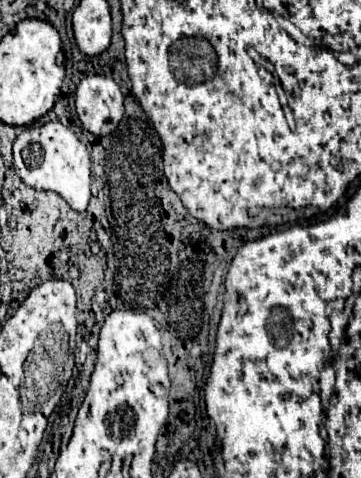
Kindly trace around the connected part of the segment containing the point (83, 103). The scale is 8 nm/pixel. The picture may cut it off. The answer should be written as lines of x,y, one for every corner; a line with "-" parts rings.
106,75
84,77
76,89
76,113
82,121
82,127
94,135
110,135
112,131
116,131
118,123
124,117
124,101
126,95
122,93
120,85

